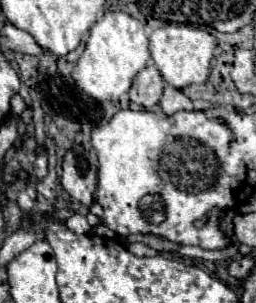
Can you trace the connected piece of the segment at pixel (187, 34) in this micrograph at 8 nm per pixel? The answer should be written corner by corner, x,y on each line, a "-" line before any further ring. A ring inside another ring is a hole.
166,23
150,35
148,49
162,79
174,89
184,89
188,85
204,85
208,81
216,39
200,27
192,27
186,23

